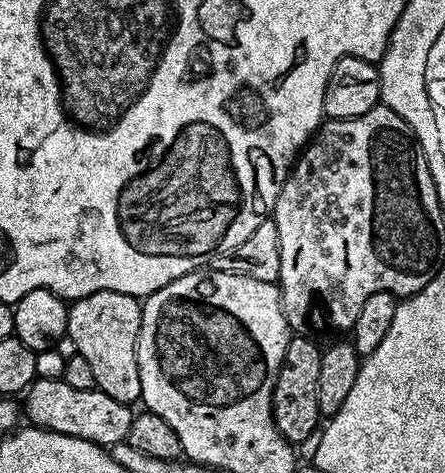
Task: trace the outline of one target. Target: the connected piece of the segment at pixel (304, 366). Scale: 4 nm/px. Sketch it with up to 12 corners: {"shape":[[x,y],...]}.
{"shape":[[291,337],[272,395],[274,423],[291,444],[320,426],[323,351]]}

